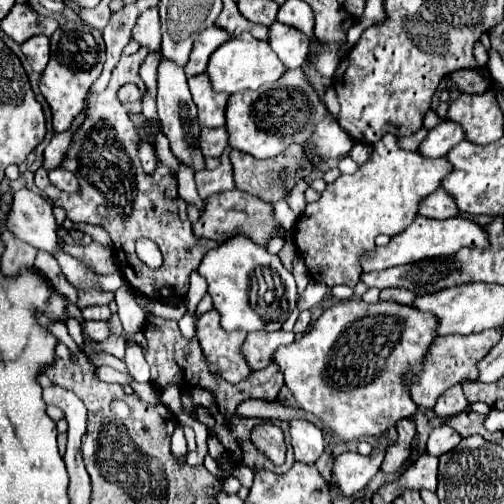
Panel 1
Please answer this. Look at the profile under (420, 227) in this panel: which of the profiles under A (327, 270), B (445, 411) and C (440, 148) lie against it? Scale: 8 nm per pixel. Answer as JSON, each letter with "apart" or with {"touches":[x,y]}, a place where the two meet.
{"A":{"touches":[361,255]},"B":"apart","C":"apart"}

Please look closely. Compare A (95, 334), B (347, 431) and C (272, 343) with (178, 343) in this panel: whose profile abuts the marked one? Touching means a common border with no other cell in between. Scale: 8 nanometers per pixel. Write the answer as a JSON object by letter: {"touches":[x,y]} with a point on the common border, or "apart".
{"A":"apart","B":{"touches":[279,370]},"C":{"touches":[262,368]}}

